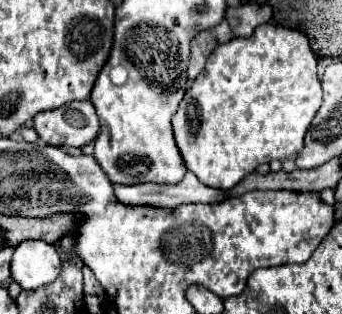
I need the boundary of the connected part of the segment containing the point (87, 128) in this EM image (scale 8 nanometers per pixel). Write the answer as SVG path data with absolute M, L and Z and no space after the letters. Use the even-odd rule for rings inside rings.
M73 101L59 109L41 111L33 123L37 135L55 147L81 149L99 135L99 119L91 101Z

